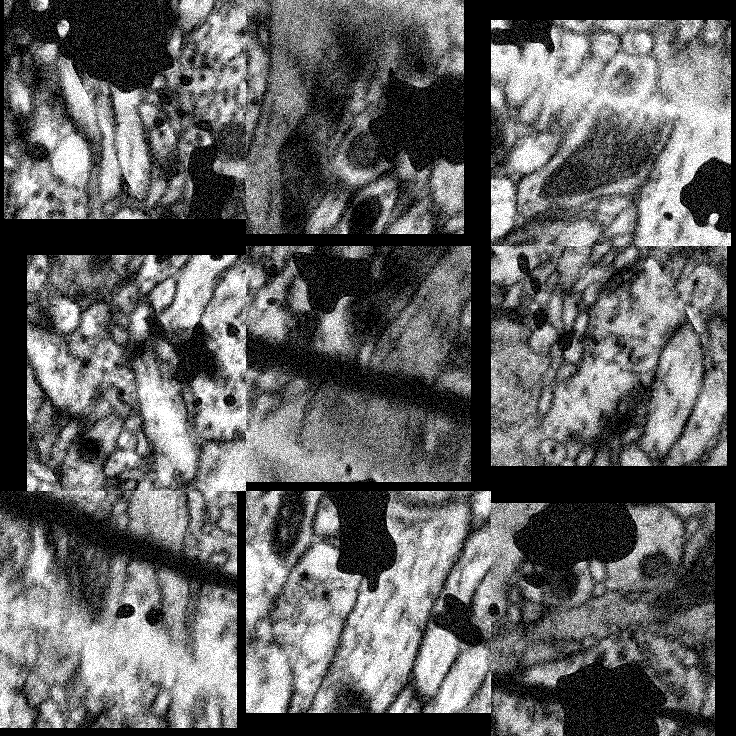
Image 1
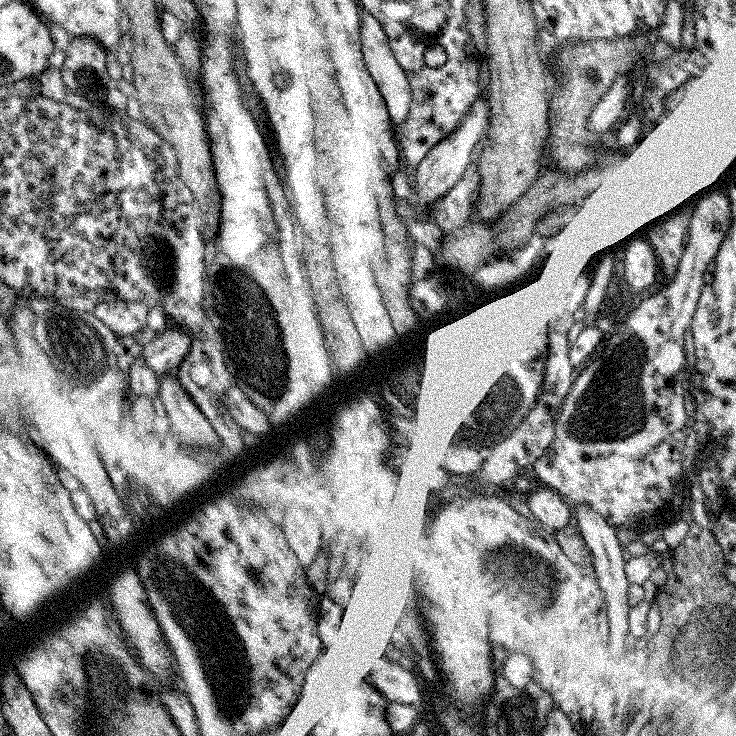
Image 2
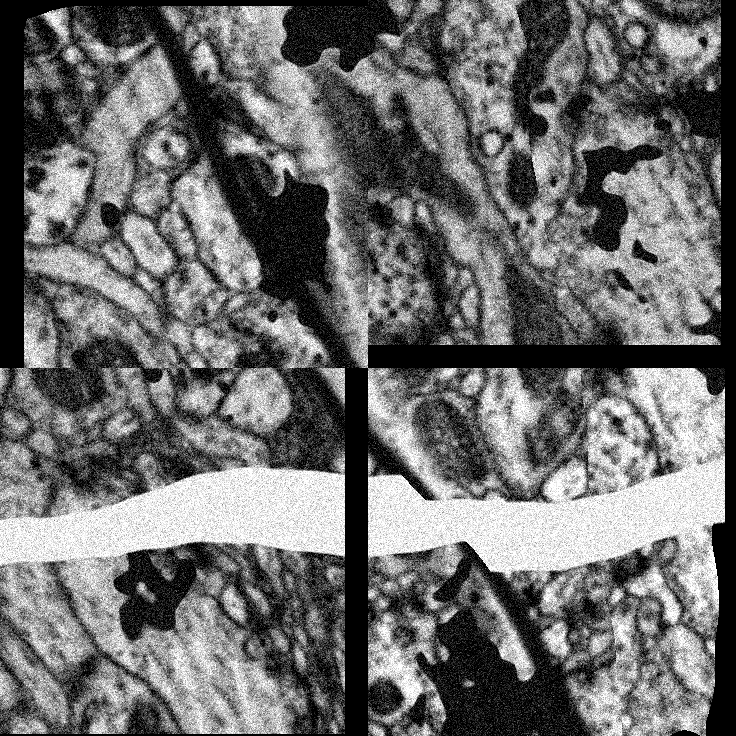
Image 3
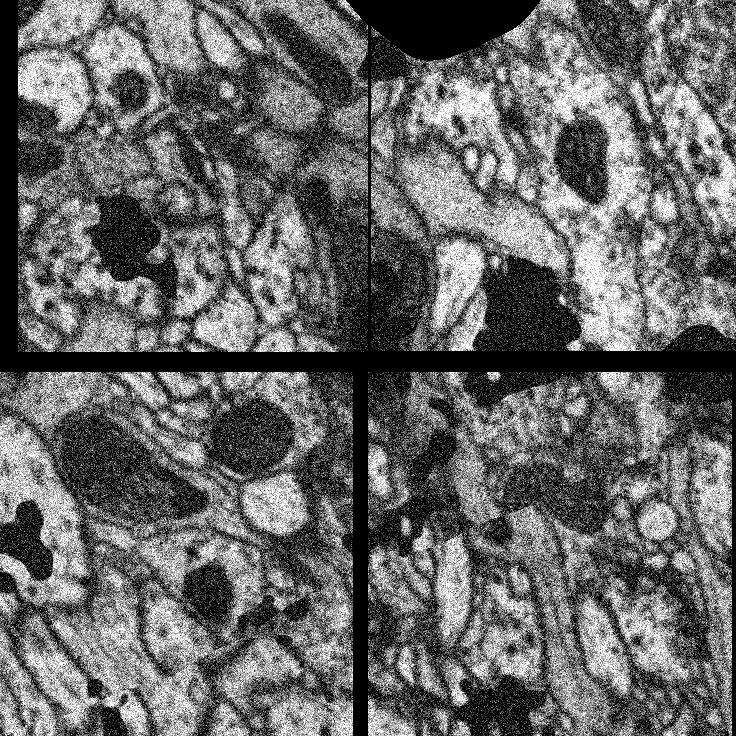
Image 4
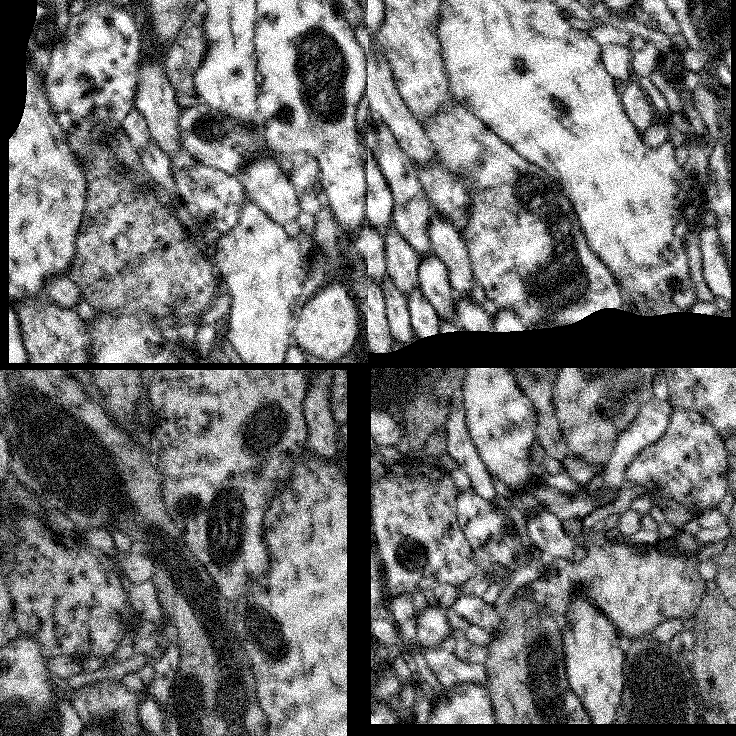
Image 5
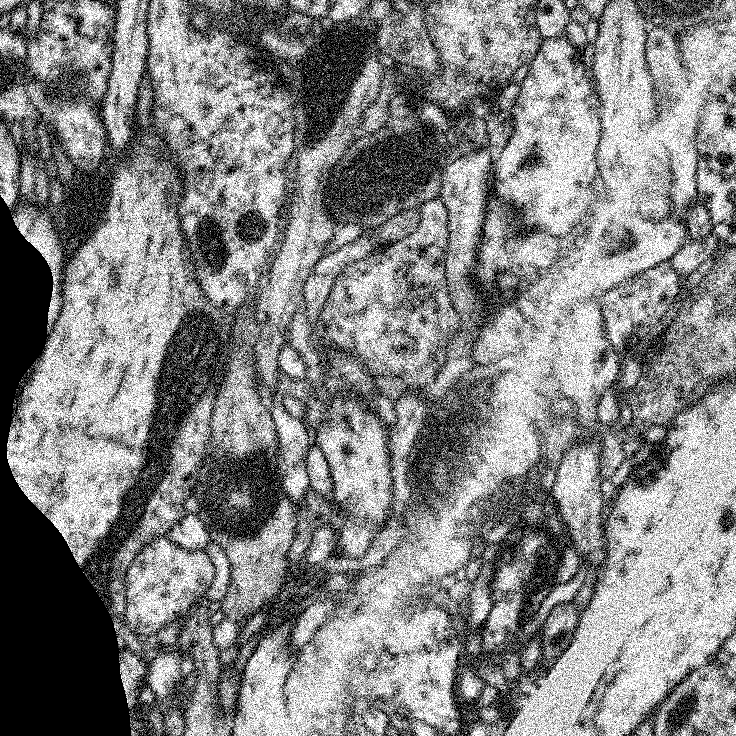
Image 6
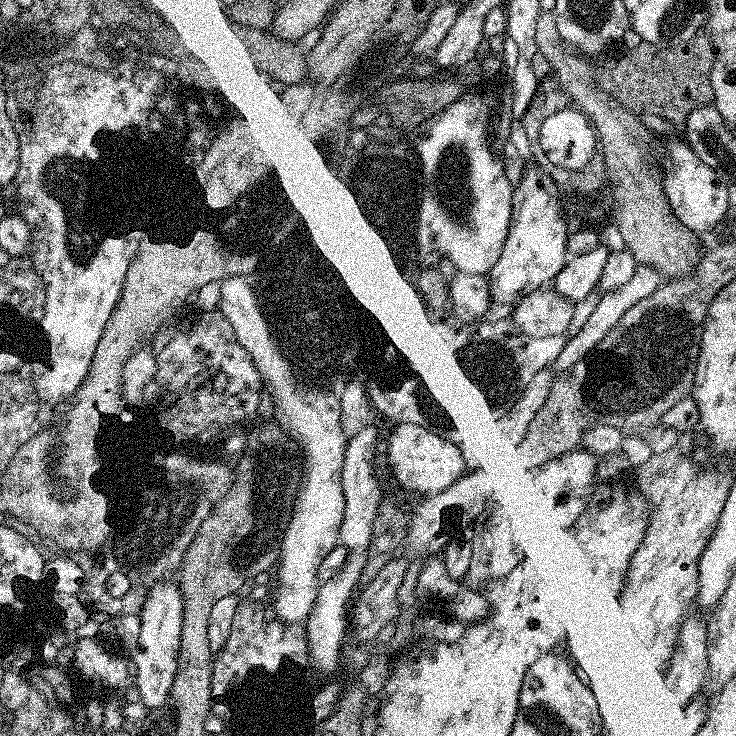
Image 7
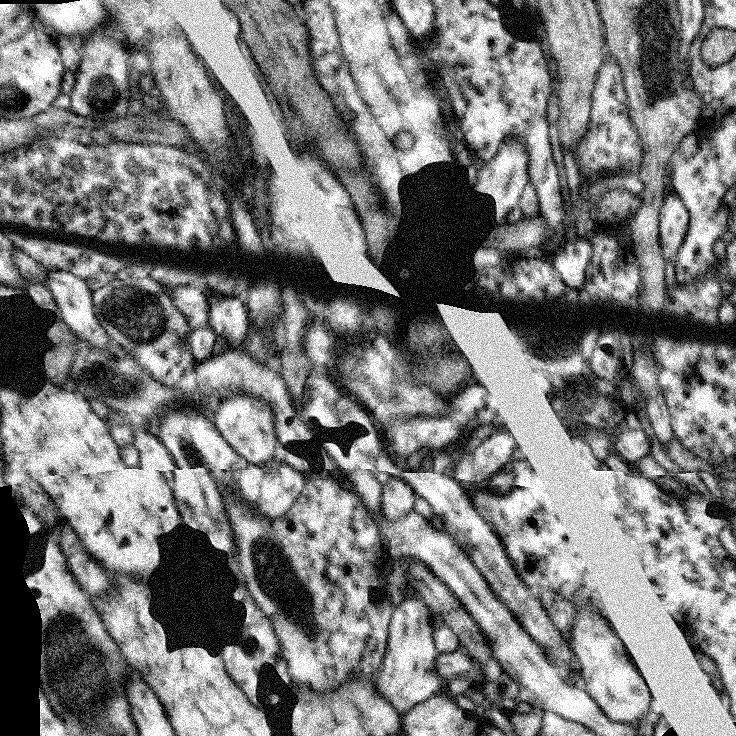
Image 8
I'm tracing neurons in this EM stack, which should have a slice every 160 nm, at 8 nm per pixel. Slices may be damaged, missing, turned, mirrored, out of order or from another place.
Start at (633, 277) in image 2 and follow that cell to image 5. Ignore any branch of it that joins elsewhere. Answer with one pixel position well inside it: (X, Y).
(320, 421)

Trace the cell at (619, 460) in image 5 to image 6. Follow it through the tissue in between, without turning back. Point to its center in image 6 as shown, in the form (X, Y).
(190, 534)

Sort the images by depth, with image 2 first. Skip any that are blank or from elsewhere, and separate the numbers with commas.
2, 8, 1, 4, 7, 3, 5, 6

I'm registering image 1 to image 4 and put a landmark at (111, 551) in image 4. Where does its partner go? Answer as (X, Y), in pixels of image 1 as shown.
(633, 219)

